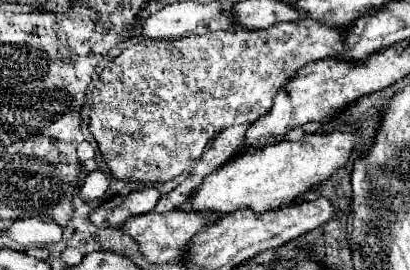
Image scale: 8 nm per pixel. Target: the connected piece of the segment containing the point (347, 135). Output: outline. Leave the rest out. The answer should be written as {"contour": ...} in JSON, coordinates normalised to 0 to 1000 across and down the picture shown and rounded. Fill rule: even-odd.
{"contour":[[[822,485],[807,500],[744,500],[734,522],[680,522],[627,559],[598,559],[588,581],[568,581],[495,663],[461,730],[461,781],[554,796],[583,774],[612,774],[622,789],[646,789],[705,759],[749,700],[778,685],[832,626],[851,596],[866,530],[866,493]]]}

